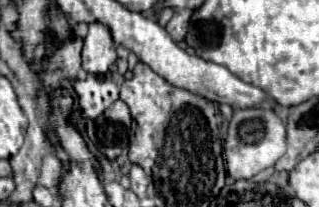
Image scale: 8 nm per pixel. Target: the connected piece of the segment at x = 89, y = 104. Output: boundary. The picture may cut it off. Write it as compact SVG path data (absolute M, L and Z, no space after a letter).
M87 75L85 81L75 81L73 91L79 99L79 109L83 119L99 117L111 103L119 99L119 89L109 79L97 79Z

